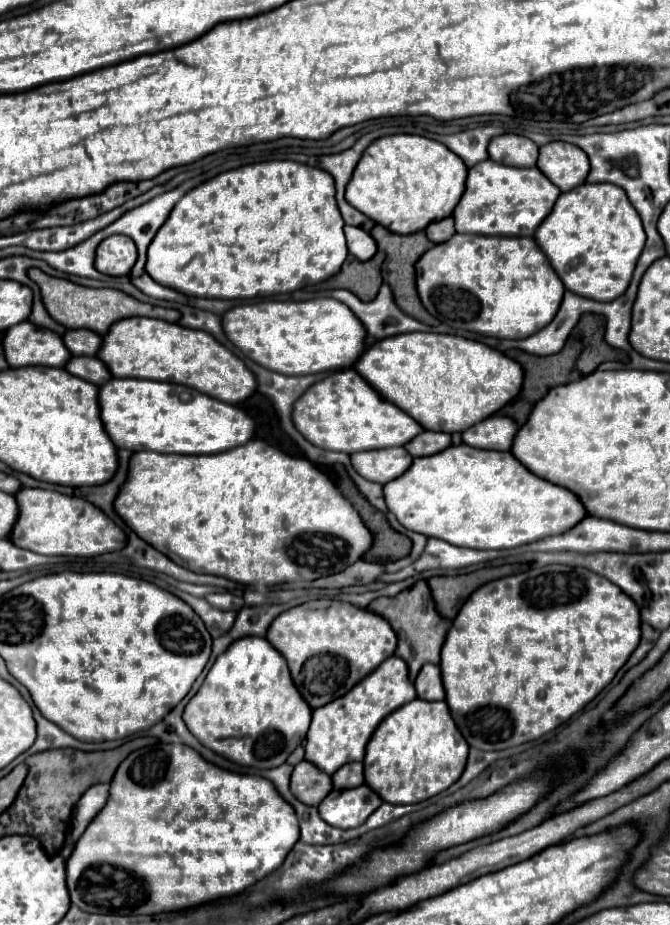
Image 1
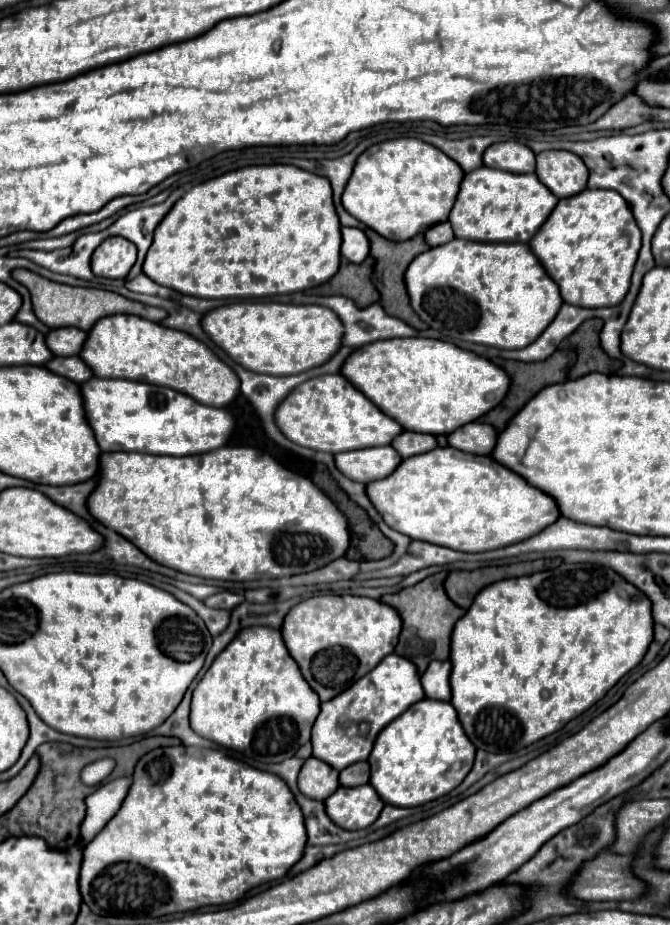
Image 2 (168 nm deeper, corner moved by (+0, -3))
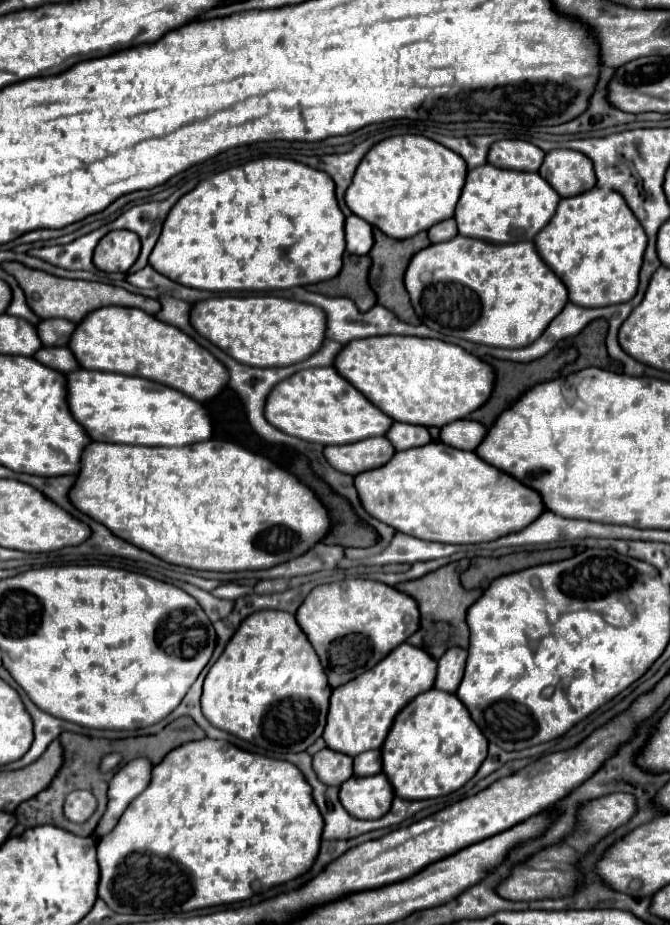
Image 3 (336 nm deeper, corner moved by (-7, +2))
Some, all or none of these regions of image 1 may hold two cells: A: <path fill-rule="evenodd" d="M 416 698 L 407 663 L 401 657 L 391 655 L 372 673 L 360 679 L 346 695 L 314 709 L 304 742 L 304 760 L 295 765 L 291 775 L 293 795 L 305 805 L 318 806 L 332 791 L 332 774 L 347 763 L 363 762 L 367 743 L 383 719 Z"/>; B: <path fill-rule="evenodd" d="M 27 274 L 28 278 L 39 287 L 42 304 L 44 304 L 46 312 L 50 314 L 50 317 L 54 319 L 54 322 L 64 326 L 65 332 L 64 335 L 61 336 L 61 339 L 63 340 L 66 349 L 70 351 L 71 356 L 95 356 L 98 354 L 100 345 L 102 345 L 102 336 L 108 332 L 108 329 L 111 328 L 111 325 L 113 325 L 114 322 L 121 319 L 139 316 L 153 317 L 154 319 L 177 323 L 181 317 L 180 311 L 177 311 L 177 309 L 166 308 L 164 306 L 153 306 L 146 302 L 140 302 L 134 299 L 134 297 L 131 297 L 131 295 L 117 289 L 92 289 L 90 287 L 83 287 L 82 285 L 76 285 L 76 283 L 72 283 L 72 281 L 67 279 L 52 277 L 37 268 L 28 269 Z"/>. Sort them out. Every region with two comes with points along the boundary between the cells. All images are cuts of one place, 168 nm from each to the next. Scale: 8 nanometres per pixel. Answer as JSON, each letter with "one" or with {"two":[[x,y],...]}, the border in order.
{"A":{"two":[[304,760],[307,759],[314,763],[330,776]]},"B":{"two":[[65,330],[90,328],[101,336]]}}

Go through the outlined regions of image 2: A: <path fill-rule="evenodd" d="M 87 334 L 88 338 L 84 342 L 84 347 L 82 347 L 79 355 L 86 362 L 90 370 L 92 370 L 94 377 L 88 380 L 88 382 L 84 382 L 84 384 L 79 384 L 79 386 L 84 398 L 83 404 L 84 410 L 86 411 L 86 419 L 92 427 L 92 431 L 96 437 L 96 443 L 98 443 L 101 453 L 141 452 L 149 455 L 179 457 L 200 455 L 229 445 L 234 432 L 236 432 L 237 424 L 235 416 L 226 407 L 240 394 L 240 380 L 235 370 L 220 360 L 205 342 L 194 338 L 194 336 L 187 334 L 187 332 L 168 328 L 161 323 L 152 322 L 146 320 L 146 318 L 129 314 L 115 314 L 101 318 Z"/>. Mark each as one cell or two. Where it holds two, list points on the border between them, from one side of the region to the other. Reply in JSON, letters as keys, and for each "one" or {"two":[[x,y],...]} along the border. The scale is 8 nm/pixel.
{"A":{"two":[[94,377],[125,378],[163,385],[182,391],[202,403],[225,408]]}}

